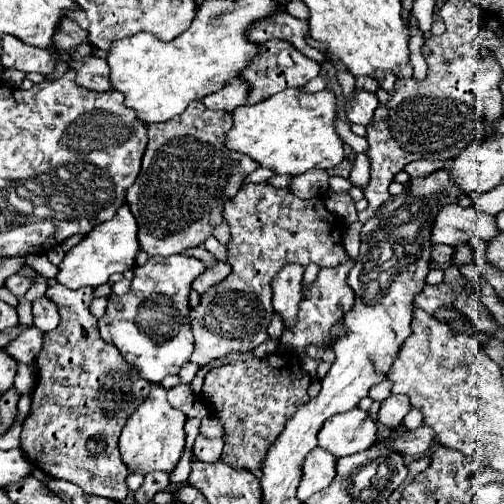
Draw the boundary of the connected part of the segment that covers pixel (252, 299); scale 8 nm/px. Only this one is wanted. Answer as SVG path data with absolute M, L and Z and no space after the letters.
M269 181L265 183L247 183L239 189L235 199L231 199L225 209L225 221L231 229L231 243L227 245L229 251L229 263L231 273L223 283L211 287L205 295L201 295L199 307L191 309L191 327L195 335L195 351L189 361L197 365L205 365L211 359L229 355L229 353L249 353L255 351L259 345L263 345L269 339L267 327L273 319L273 305L271 305L271 281L275 275L289 263L299 263L307 267L309 263L315 263L319 267L337 267L343 265L349 257L343 247L343 231L345 223L339 221L335 215L331 215L325 207L325 197L317 195L311 199L299 199L293 195L289 187L279 189L273 187Z

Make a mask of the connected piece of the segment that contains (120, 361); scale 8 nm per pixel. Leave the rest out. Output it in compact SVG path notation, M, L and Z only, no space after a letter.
M57 283L47 289L47 297L55 299L61 321L57 329L45 333L43 349L35 359L37 387L31 393L31 413L23 421L19 447L27 459L31 459L31 463L35 463L35 467L49 477L67 479L91 495L123 501L129 493L125 483L127 467L121 461L117 439L125 419L129 419L131 411L135 411L143 399L147 399L147 381L119 355L119 349L113 343L105 343L101 339L97 317L89 311L89 305L95 297L95 287L81 287L73 291Z

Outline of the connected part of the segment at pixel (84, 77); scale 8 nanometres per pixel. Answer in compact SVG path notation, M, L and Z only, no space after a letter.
M95 55L85 57L83 61L73 61L71 69L77 71L77 83L89 91L111 91L111 71L105 59Z

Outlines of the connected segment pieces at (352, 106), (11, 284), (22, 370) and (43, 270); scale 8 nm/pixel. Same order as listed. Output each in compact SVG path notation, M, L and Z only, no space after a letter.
M355 91L355 99L351 103L345 105L347 109L347 117L351 123L357 123L357 125L363 125L363 127L369 127L373 123L373 113L377 109L379 101L377 101L377 95L373 93L367 93L367 91Z
M11 275L11 279L7 279L7 283L5 283L5 287L17 297L23 297L31 285L33 285L33 281L25 275Z
M19 364L14 379L14 387L20 395L28 394L34 387L34 378L31 375L31 366L28 364Z
M25 255L25 261L29 267L33 267L35 271L39 271L41 275L45 275L47 279L57 275L57 265L53 265L47 255Z

